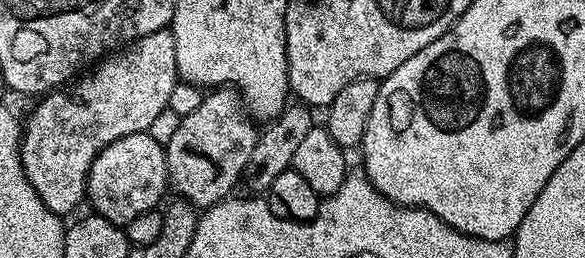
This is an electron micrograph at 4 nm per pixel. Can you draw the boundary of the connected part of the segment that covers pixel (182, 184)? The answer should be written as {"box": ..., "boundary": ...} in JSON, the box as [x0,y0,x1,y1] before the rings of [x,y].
{"box":[165,88,257,208],"boundary":[[[215,88],[204,93],[198,108],[190,116],[179,119],[173,140],[165,144],[170,189],[196,208],[215,206],[232,197],[234,190],[231,189],[241,182],[251,164],[257,137],[254,125],[234,89]]]}

